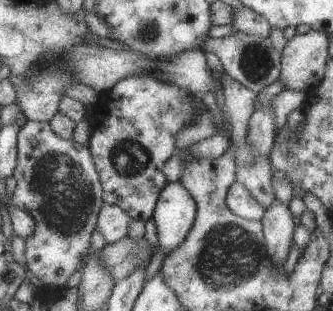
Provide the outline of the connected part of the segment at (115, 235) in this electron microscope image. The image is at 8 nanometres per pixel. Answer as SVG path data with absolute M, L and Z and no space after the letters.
M105 204L101 210L98 231L107 239L108 243L123 241L131 235L131 223L134 217L121 206Z

